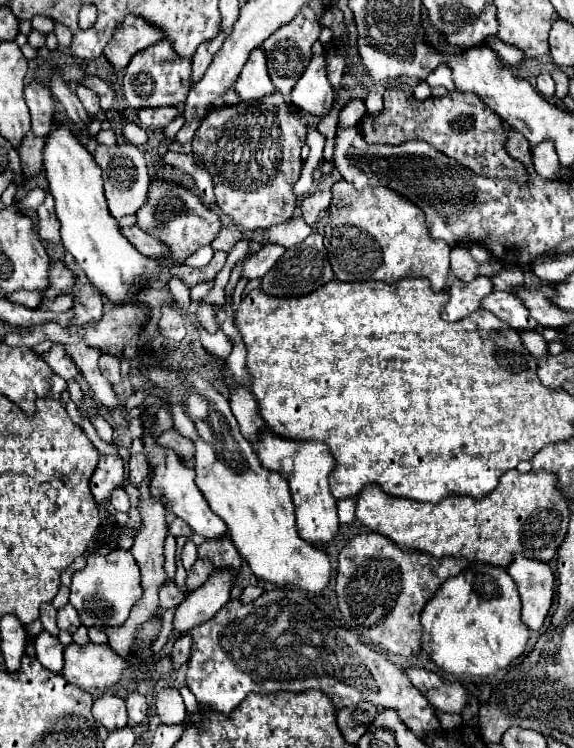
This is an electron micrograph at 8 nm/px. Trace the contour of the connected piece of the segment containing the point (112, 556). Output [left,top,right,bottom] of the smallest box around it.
[69,549,143,629]

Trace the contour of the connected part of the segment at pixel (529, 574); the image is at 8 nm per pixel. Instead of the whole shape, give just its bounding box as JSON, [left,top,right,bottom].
[507,557,555,631]

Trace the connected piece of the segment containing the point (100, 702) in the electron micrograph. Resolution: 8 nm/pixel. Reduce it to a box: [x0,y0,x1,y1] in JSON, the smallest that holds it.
[93,693,129,731]

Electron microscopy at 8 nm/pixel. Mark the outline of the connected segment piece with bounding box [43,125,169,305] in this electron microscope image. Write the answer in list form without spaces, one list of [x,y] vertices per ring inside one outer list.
[[[67,125],[53,127],[47,135],[43,149],[43,169],[49,181],[49,193],[55,199],[57,219],[61,221],[63,247],[73,255],[77,265],[85,271],[89,281],[103,293],[105,299],[115,305],[133,301],[135,291],[147,287],[147,281],[153,277],[157,277],[157,283],[167,285],[169,269],[159,269],[155,259],[143,257],[121,235],[119,223],[107,211],[101,167]]]

